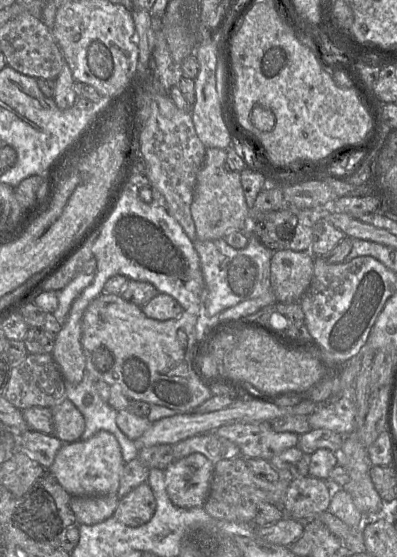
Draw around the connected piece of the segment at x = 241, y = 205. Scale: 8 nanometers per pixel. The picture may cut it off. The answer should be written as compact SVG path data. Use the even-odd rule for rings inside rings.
M207 148L203 165L197 175L191 215L197 238L202 241L224 239L231 232L247 230L251 223L251 209L245 201L240 173L229 170L226 159L226 150Z

